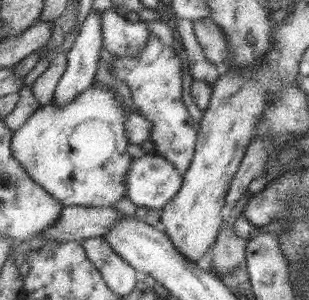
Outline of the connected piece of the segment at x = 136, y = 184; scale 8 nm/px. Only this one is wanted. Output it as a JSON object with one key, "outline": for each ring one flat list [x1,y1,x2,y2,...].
{"outline":[[164,156,134,158,125,177,127,197,137,207,162,209,182,187,183,175]]}

